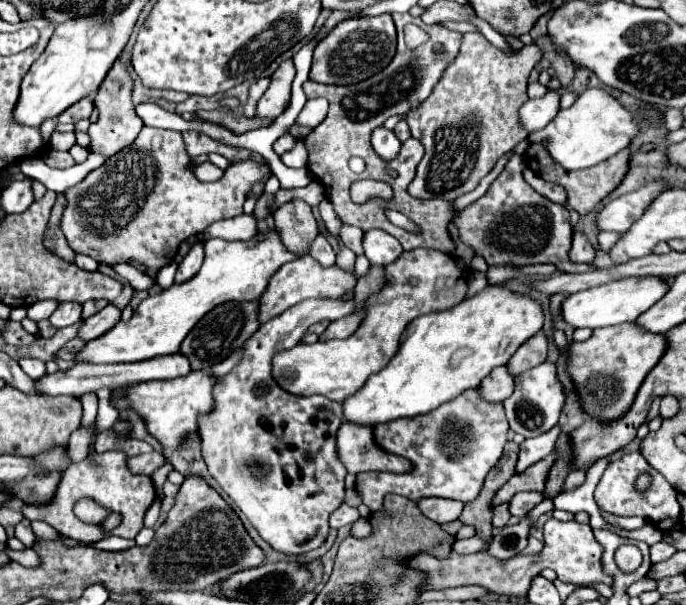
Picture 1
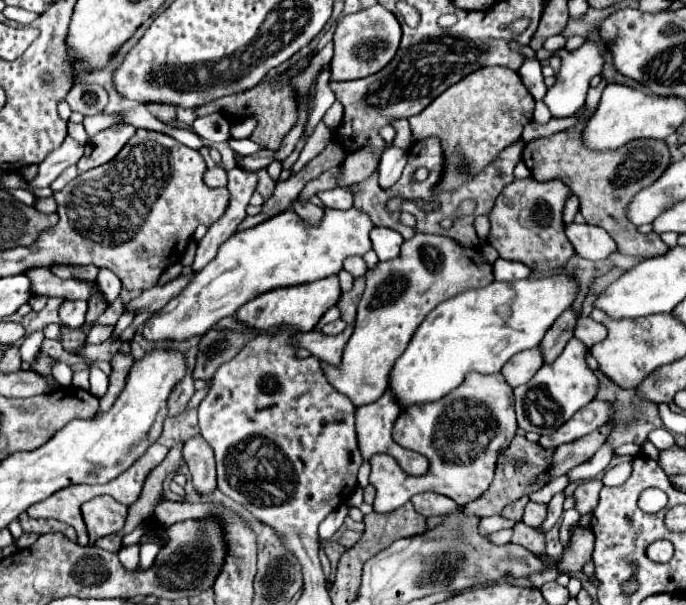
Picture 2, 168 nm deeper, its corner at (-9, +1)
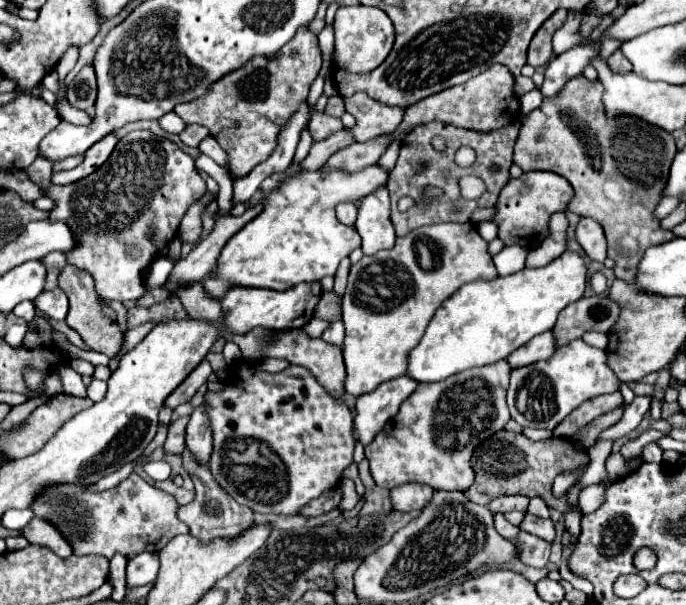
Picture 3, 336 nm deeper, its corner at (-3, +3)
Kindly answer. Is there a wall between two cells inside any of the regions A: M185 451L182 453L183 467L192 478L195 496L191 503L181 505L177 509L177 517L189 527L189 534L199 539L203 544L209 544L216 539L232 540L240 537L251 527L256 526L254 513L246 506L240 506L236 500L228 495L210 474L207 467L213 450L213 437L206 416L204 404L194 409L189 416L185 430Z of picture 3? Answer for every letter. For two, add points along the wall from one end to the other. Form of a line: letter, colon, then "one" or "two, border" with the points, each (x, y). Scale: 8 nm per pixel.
A: two, border (185, 450), (188, 450), (197, 462), (206, 465)

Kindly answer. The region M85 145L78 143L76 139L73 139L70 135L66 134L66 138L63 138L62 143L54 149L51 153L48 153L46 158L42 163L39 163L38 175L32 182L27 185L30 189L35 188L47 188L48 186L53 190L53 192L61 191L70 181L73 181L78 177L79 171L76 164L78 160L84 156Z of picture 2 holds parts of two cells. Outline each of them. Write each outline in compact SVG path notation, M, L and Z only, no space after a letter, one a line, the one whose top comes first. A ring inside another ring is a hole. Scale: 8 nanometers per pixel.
M66 134L66 138L63 138L57 149L48 153L44 161L39 163L38 175L27 184L28 187L30 189L47 188L67 167L76 165L78 160L84 156L84 152L85 145Z
M70 165L70 167L62 171L59 177L49 185L53 192L61 191L70 181L78 177L79 171L77 168L76 165Z

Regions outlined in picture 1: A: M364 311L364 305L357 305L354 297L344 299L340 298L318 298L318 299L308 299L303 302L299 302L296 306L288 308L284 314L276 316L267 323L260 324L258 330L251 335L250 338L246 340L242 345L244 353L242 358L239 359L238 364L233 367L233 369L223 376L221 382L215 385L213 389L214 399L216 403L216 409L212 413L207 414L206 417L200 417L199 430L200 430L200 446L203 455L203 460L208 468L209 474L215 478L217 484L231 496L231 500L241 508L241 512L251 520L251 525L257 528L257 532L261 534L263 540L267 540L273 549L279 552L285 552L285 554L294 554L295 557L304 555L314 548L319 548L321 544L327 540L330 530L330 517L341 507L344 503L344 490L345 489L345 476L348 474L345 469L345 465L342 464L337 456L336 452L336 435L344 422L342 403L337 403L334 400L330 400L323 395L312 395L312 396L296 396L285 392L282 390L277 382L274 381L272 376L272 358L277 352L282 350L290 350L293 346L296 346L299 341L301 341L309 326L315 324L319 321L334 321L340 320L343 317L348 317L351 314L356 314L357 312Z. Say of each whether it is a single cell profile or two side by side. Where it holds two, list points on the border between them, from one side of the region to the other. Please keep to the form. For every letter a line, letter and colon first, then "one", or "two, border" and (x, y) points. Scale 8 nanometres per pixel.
A: one

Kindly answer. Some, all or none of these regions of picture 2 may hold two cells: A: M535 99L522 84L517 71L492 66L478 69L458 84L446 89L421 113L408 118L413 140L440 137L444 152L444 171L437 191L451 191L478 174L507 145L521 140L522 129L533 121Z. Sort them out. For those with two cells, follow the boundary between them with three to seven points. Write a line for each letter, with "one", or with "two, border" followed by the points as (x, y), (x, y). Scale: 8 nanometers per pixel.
A: one

